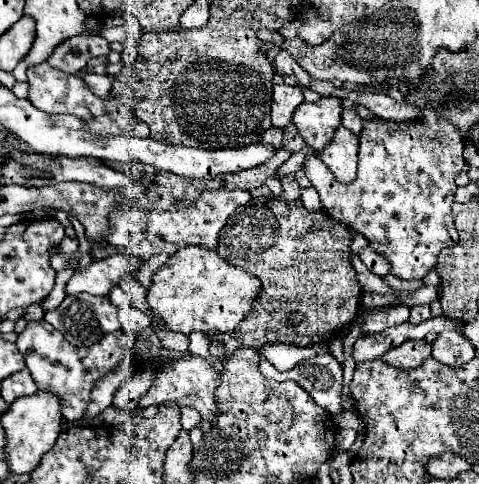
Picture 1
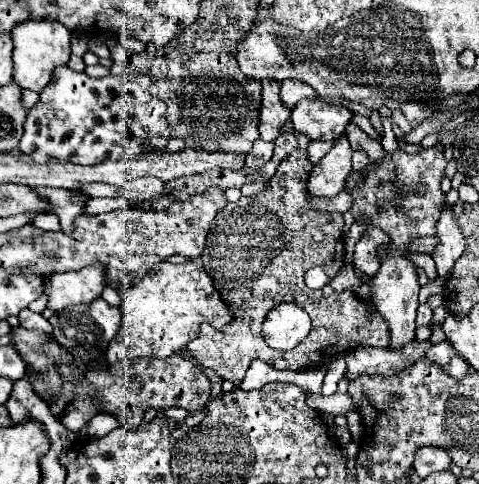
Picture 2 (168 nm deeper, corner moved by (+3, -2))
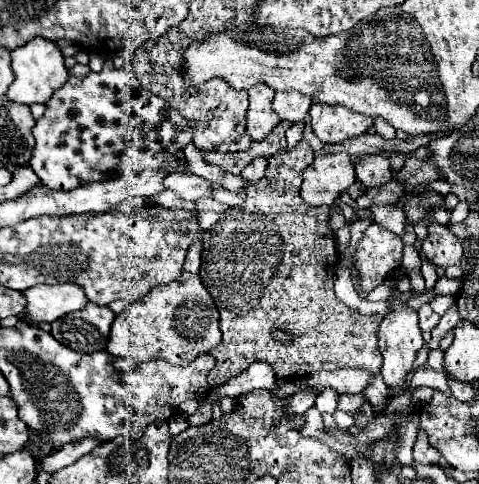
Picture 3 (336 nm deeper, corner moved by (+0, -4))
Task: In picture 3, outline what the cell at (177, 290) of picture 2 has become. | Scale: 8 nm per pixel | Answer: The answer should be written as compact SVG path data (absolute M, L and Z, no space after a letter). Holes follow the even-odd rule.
M182 272L178 276L178 280L172 280L170 284L160 284L158 288L152 288L144 296L144 300L130 304L122 314L116 316L112 330L110 330L110 340L106 344L106 350L112 356L130 358L134 362L148 362L148 360L160 358L160 360L166 360L174 366L182 366L182 364L186 366L196 356L208 354L210 350L214 350L220 344L218 320L220 320L220 314L216 310L216 304L212 300L212 296L208 294L208 290L204 288L200 276L190 274L190 272Z

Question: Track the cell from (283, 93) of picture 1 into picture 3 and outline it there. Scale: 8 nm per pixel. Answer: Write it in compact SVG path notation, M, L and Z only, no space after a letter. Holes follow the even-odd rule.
M256 84L248 90L248 112L246 112L246 132L252 140L264 140L280 122L276 112L272 110L274 90L266 84Z

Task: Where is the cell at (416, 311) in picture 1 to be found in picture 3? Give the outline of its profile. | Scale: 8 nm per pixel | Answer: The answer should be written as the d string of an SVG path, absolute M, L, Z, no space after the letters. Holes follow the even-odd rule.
M424 304L420 310L418 310L418 324L420 324L420 330L424 332L430 332L436 324L438 324L440 316L430 308L430 304Z

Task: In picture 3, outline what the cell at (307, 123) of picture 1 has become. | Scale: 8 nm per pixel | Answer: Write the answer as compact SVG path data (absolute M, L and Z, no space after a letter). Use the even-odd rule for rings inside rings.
M312 104L310 124L314 134L324 144L340 144L346 138L362 136L370 128L374 128L374 120L370 116L362 116L346 106L326 104Z

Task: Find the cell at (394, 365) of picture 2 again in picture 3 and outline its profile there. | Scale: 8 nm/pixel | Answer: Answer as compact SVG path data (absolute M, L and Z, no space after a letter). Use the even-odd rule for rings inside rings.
M338 368L338 370L322 370L322 372L314 372L306 378L302 378L300 382L308 388L312 388L316 394L320 394L324 388L332 388L338 392L338 396L342 394L356 394L362 392L368 382L372 380L374 374L366 372L366 370L358 370L358 368Z

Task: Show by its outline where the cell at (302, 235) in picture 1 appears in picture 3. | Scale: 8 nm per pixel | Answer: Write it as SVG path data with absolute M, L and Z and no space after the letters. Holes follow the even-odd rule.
M306 140L298 142L298 146L294 150L284 150L280 154L274 154L268 158L268 168L266 168L266 176L248 186L246 188L246 200L238 206L234 206L232 210L224 212L220 216L220 220L202 234L202 244L204 244L204 252L202 252L202 264L200 264L200 278L206 286L206 290L210 292L210 296L214 298L216 302L216 308L220 312L220 330L222 330L222 342L210 352L214 358L216 358L216 366L210 370L210 376L208 376L208 384L210 386L216 386L216 384L224 384L226 380L230 380L232 376L236 376L238 372L246 370L252 362L266 362L272 366L272 370L278 374L278 376L292 376L292 378L304 378L304 376L310 376L312 372L316 370L336 370L336 368L362 368L362 370L368 370L368 372L374 372L378 374L380 372L380 366L382 366L382 356L378 352L378 324L382 322L383 317L378 315L366 316L344 306L336 296L334 296L334 288L332 288L332 280L334 280L334 272L338 268L338 250L336 250L336 240L334 240L334 234L328 226L328 212L330 208L328 206L318 206L318 208L312 208L308 206L302 196L300 196L300 184L302 184L302 172L304 168L308 168L314 160L314 151ZM274 330L284 330L292 336L290 342L278 342L276 338L272 338L272 332Z

